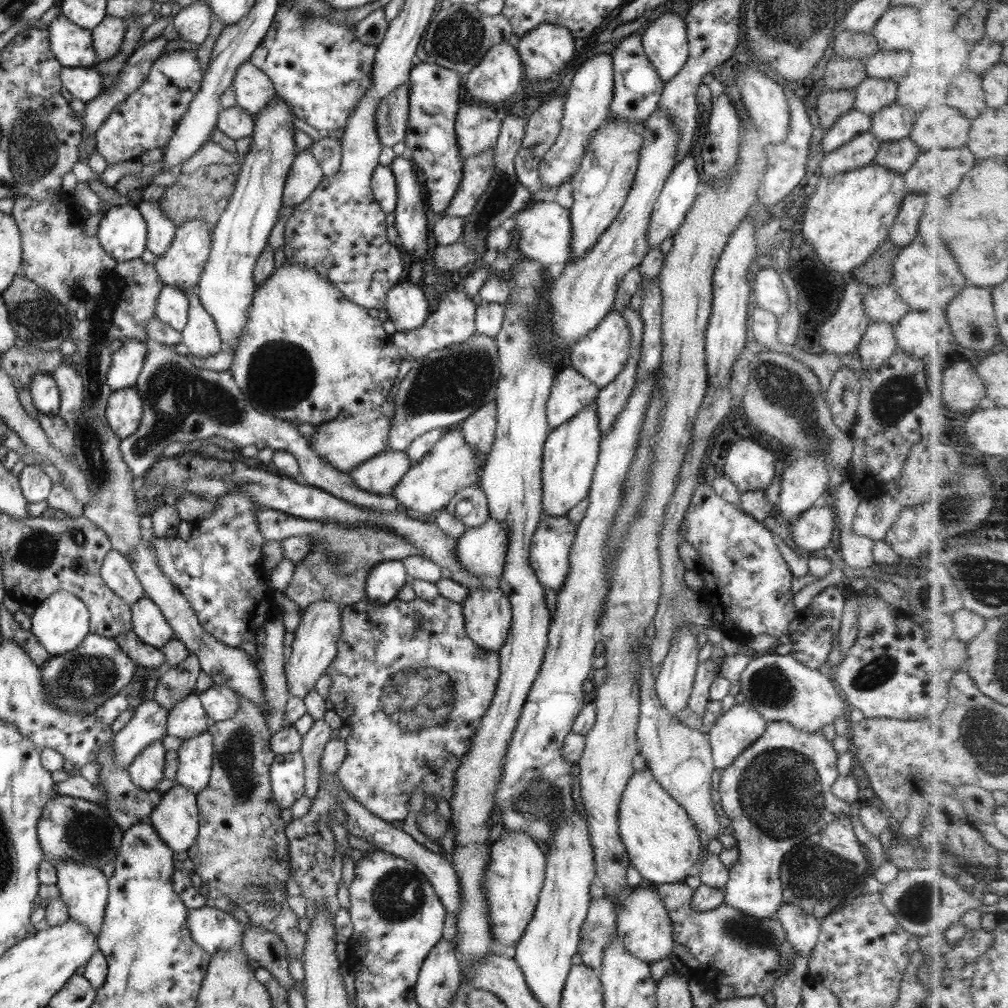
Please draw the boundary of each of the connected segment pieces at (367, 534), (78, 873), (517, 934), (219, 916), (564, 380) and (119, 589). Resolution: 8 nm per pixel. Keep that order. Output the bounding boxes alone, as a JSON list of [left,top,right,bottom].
[[255,509,421,614],[55,861,108,938],[482,831,545,948],[186,905,245,956],[546,367,598,431],[99,550,144,606]]

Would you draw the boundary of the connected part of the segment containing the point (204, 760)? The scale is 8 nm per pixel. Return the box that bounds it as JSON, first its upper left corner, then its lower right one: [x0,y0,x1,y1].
[175,731,213,794]

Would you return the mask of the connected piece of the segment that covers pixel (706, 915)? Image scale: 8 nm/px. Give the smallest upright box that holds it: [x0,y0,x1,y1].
[651,883,786,1001]

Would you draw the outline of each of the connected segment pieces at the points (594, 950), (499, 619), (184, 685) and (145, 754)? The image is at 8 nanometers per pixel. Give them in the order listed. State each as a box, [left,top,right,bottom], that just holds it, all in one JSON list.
[[576,898,616,971],[460,583,511,651],[153,653,200,709],[127,739,165,792]]

